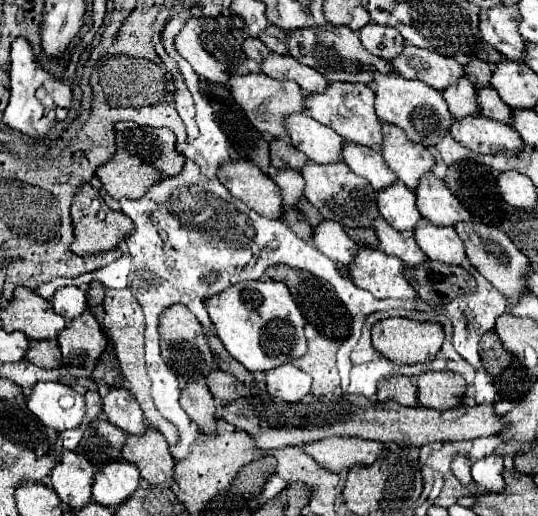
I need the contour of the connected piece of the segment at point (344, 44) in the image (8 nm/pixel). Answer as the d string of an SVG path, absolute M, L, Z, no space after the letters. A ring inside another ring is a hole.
M326 23L322 27L296 31L294 35L296 35L298 47L300 47L298 61L302 65L318 69L328 81L352 81L352 83L364 83L364 85L372 87L372 71L396 73L396 69L392 69L392 65L388 61L370 55L364 49L364 45L360 43L358 35L354 31L350 31L348 27L334 27L334 25Z

